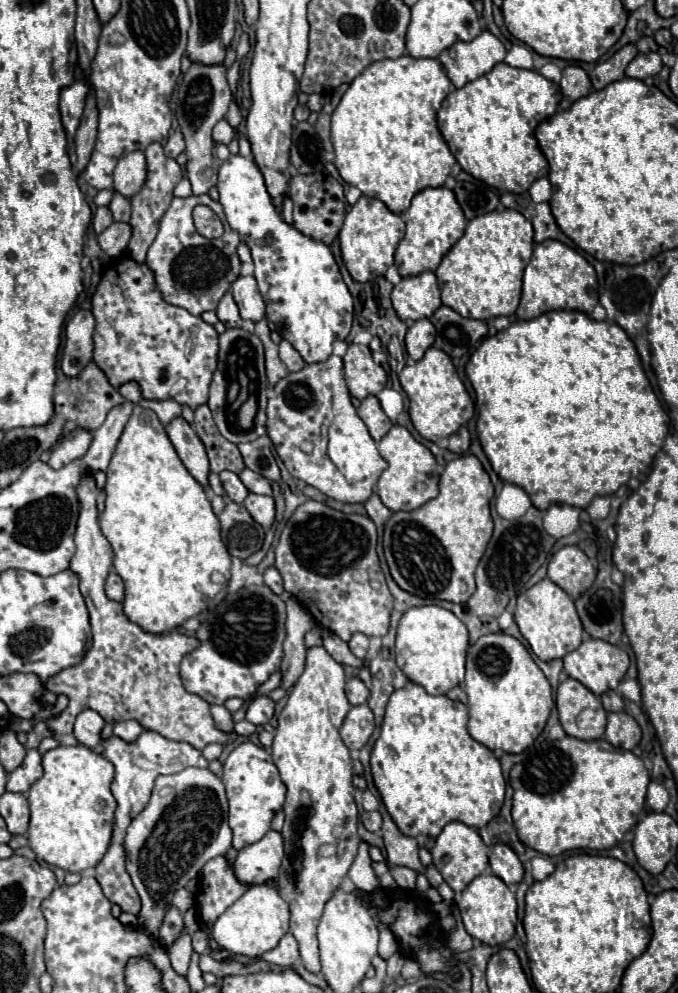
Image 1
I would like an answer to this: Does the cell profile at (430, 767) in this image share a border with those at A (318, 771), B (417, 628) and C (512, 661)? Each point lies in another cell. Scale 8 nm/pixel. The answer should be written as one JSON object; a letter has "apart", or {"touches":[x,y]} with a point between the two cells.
{"A":"apart","B":{"touches":[427,691]},"C":{"touches":[472,736]}}

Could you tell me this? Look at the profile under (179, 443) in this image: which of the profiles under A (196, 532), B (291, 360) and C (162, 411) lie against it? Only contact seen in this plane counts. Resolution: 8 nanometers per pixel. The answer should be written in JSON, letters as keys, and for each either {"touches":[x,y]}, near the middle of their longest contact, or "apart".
{"A":{"touches":[181,460]},"B":"apart","C":{"touches":[171,419]}}

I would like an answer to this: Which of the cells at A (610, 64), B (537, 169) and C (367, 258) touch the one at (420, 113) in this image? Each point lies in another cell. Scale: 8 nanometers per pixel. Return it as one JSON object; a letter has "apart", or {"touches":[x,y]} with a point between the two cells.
{"A":"apart","B":{"touches":[441,131]},"C":{"touches":[383,202]}}

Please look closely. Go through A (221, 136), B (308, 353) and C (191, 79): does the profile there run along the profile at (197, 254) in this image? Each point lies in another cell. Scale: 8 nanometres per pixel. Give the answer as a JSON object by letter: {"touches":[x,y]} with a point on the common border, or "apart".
{"A":"apart","B":{"touches":[227,220]},"C":{"touches":[200,194]}}

